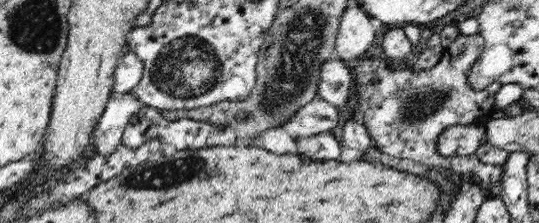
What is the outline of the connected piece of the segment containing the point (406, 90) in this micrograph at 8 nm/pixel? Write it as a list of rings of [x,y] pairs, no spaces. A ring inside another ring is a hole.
[[[479,33],[461,35],[442,53],[440,61],[429,70],[422,70],[414,63],[403,70],[394,71],[377,50],[348,67],[356,80],[356,114],[372,137],[373,145],[391,157],[409,158],[433,168],[450,169],[476,181],[497,181],[504,172],[503,166],[481,163],[475,155],[469,157],[442,157],[435,145],[442,132],[450,126],[482,124],[497,111],[495,96],[503,85],[495,81],[483,91],[472,91],[467,84],[467,69],[477,61],[485,47]]]

